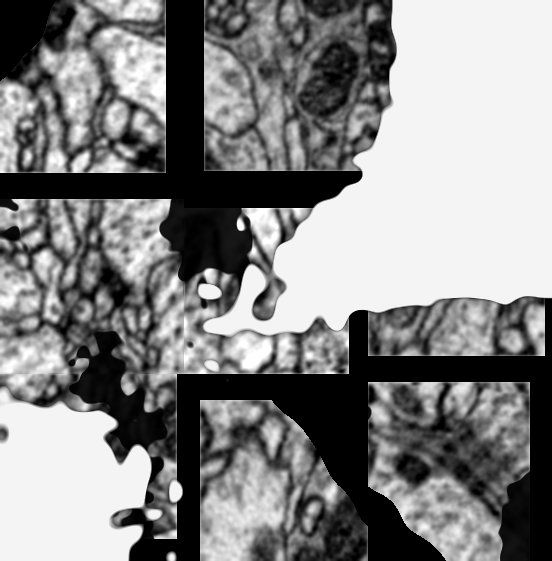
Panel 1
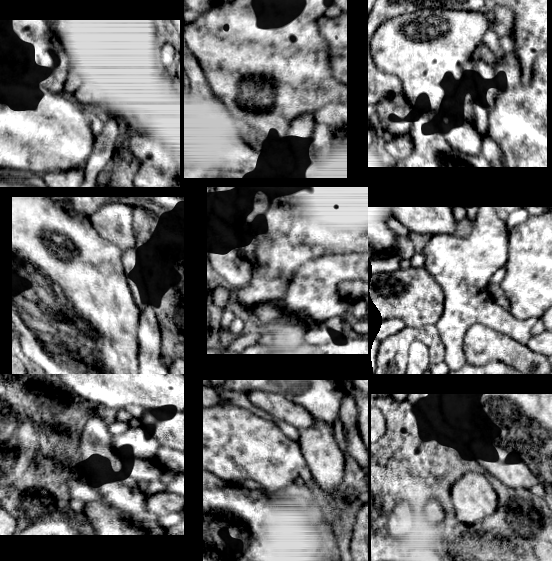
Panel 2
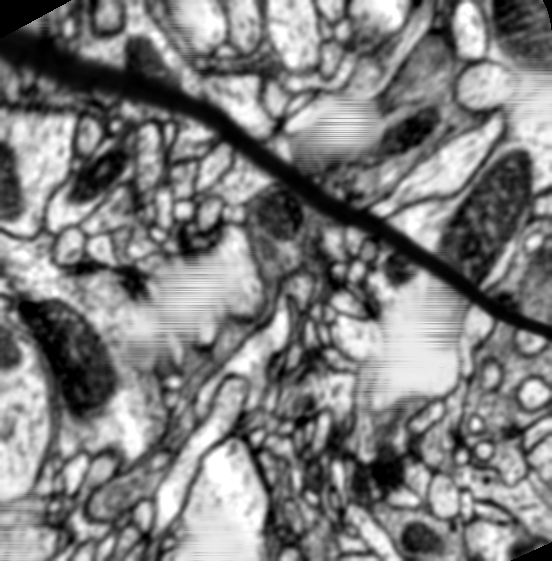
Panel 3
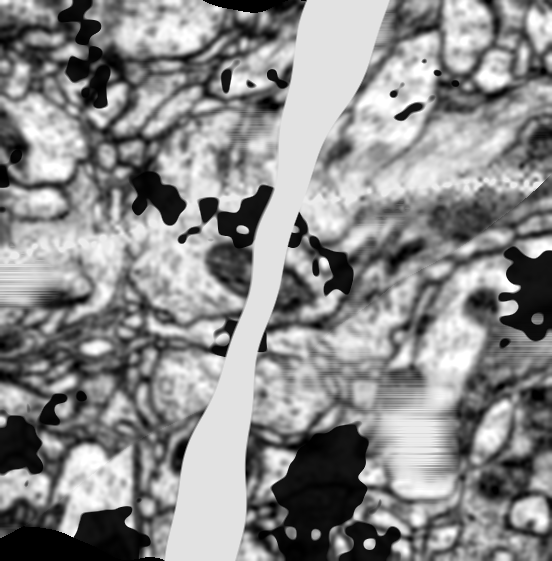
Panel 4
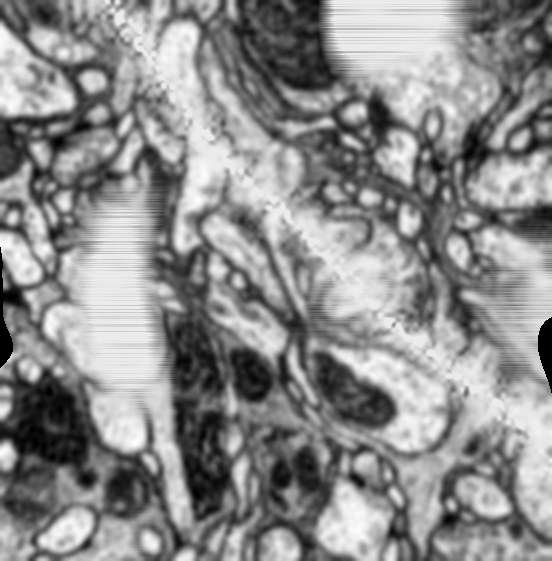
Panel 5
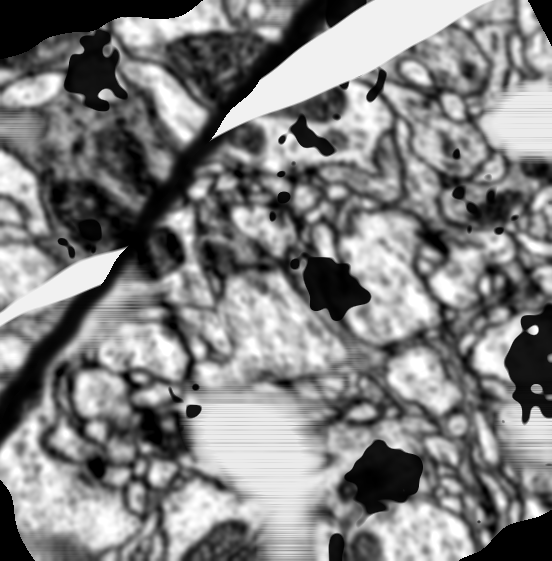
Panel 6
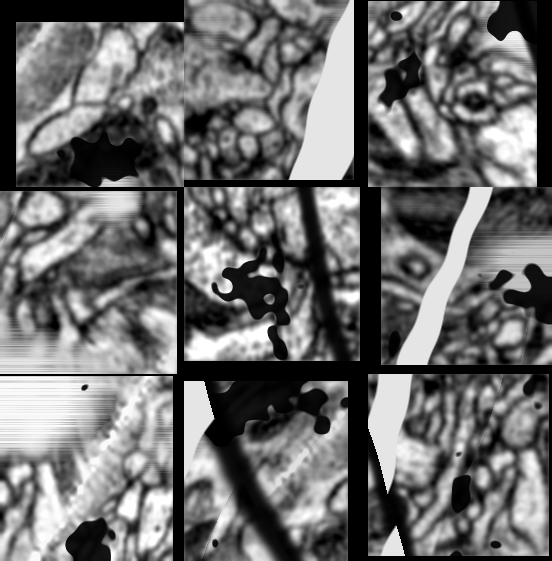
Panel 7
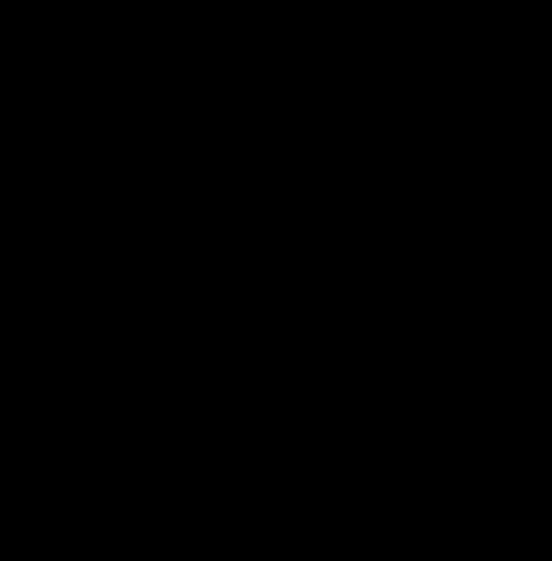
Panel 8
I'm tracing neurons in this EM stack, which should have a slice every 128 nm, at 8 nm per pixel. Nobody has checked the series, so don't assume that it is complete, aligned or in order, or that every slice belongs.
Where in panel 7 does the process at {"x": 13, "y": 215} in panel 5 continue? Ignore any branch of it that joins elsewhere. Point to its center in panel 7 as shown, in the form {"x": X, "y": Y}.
{"x": 162, "y": 454}

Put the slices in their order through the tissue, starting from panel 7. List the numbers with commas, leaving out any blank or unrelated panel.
7, 5, 1, 4, 2, 6, 3

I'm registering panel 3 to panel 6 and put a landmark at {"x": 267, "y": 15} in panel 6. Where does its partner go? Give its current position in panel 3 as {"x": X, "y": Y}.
{"x": 532, "y": 259}

